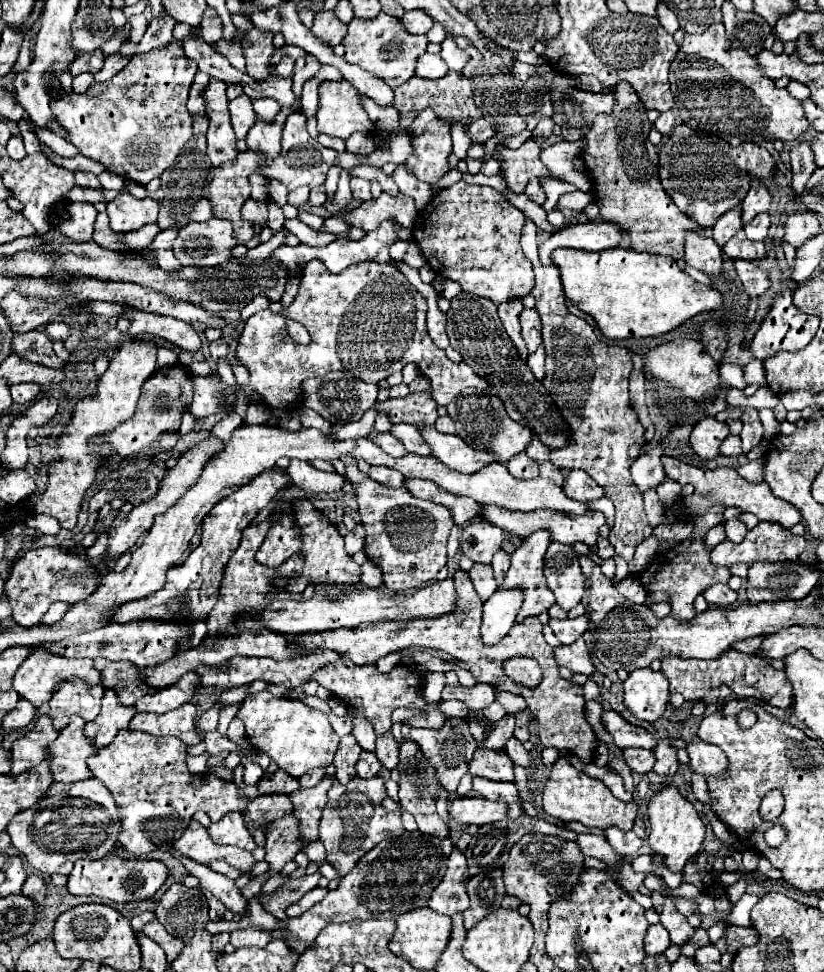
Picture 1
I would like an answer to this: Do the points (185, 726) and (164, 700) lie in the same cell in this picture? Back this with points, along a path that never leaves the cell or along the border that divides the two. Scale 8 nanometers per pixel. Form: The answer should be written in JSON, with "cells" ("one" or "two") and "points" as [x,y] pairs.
{"cells":"two","points":[[138,712],[155,712],[163,714],[168,713],[169,711],[174,711],[175,709],[182,707],[185,703],[188,703]]}

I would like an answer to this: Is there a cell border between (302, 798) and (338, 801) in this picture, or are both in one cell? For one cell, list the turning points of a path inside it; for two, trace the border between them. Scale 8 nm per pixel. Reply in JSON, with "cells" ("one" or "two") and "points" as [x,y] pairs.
{"cells":"two","points":[[318,838],[319,821],[322,817],[323,809],[325,808],[325,805],[328,801],[329,789],[335,783],[338,782]]}

